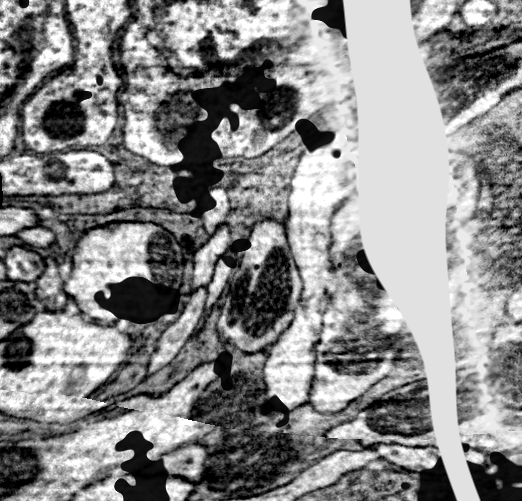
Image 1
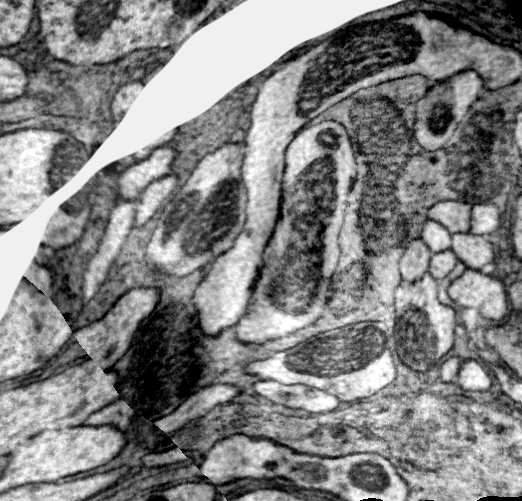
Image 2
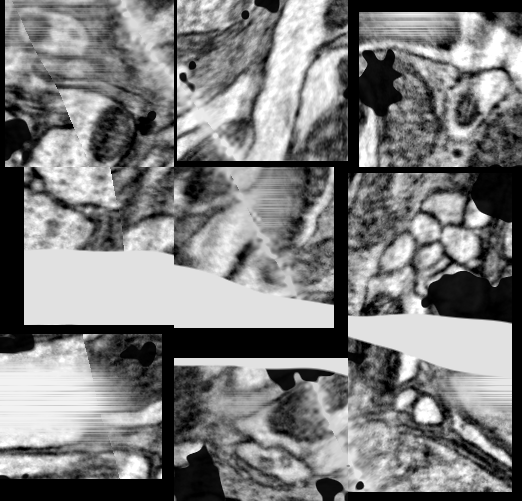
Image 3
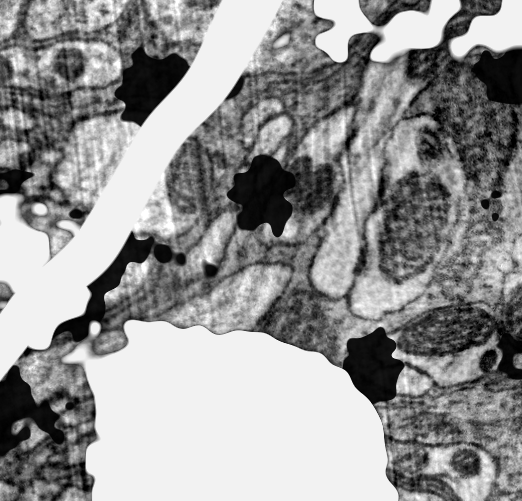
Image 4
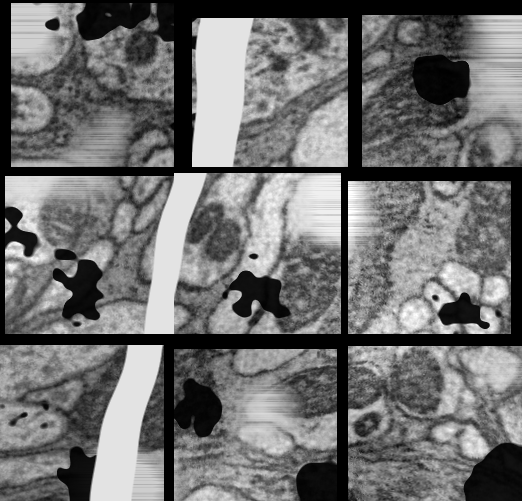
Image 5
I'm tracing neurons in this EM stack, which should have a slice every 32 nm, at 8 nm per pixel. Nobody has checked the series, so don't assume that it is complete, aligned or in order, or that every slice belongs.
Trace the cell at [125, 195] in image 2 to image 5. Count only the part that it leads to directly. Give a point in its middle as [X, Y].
[162, 161]

